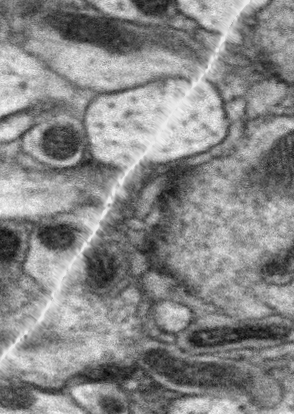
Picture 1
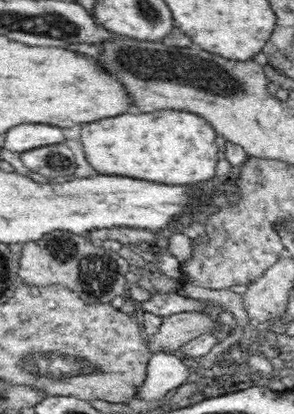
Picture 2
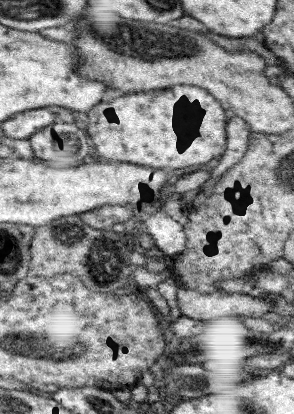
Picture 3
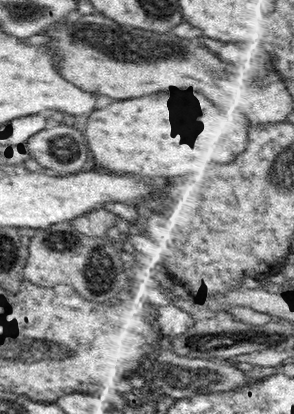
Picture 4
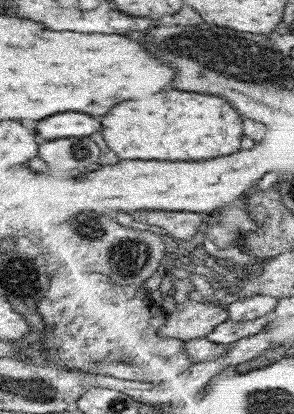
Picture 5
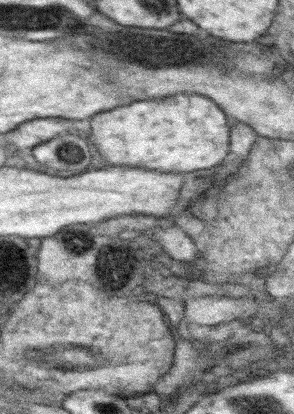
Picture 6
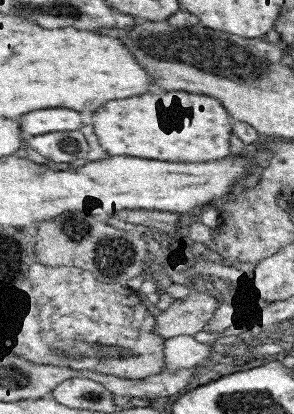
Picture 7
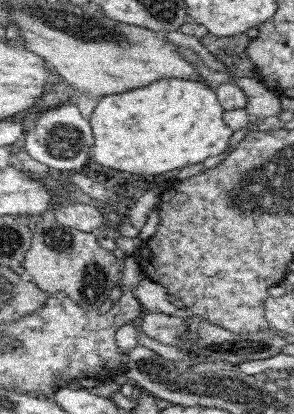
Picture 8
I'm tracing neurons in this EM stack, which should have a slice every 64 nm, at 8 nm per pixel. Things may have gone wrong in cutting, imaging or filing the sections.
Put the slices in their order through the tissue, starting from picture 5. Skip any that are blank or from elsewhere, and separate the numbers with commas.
5, 7, 2, 6, 3, 4, 1, 8

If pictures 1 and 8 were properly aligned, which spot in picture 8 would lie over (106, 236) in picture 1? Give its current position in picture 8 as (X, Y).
(104, 245)

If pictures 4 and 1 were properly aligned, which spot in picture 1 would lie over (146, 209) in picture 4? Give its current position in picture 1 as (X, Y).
(149, 194)

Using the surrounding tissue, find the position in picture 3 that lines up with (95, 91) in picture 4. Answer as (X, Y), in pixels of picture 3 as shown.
(97, 85)

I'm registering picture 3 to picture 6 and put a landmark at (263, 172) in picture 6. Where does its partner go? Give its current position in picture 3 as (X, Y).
(259, 169)

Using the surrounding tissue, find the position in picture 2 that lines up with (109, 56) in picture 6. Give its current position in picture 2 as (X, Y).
(101, 66)

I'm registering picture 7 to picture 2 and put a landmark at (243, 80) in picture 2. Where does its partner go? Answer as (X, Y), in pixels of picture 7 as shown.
(251, 59)

